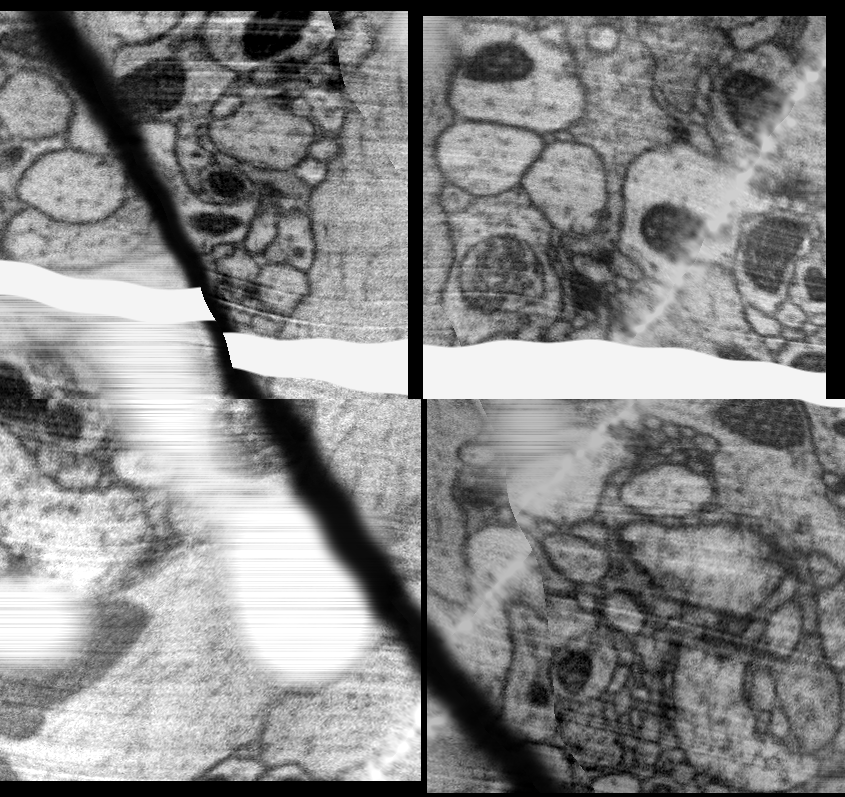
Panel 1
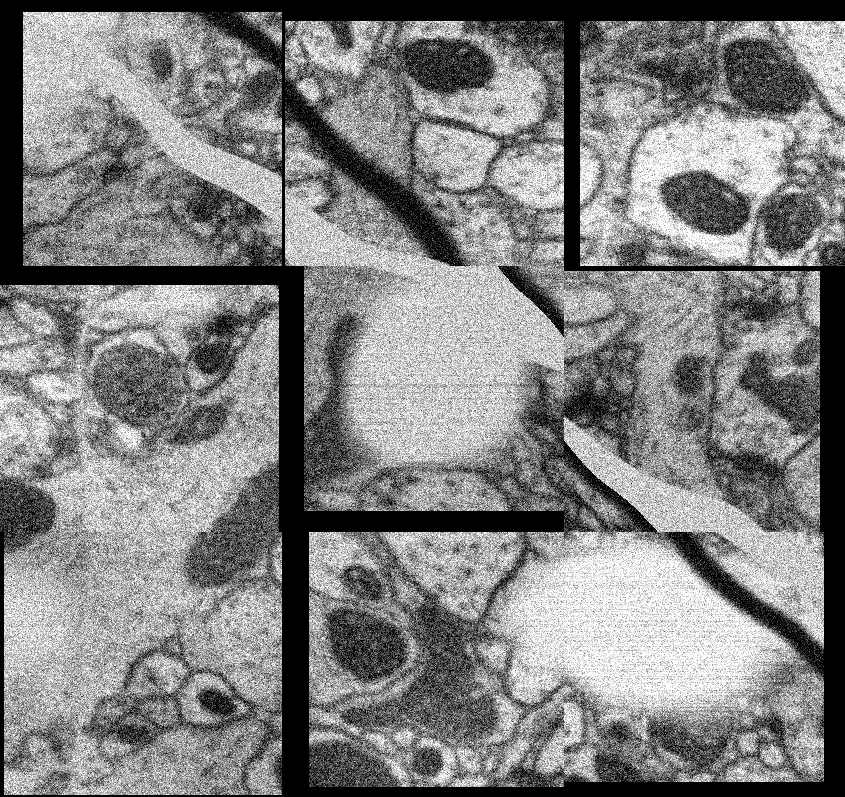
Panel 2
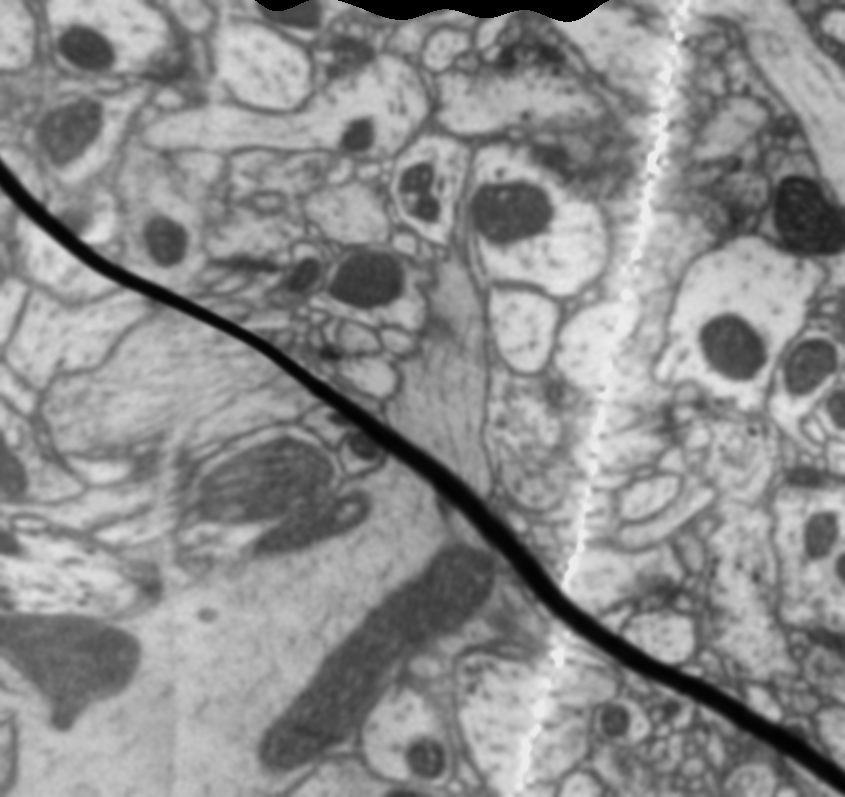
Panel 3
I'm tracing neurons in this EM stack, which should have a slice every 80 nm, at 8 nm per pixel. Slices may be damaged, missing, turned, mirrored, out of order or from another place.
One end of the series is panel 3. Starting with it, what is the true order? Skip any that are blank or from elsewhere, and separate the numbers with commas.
3, 2, 1

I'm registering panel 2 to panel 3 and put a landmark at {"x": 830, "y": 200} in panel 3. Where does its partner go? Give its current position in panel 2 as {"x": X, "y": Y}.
{"x": 782, "y": 60}

